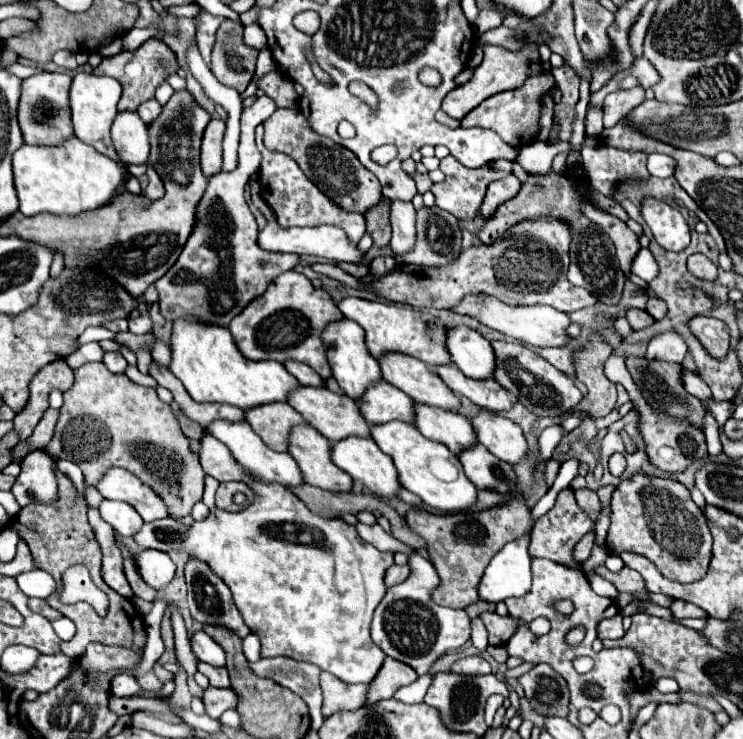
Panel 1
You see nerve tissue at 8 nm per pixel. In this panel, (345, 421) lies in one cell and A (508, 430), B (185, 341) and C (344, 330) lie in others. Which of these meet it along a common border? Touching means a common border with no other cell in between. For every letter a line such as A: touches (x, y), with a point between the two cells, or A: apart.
A: apart
B: touches (290, 393)
C: touches (350, 396)

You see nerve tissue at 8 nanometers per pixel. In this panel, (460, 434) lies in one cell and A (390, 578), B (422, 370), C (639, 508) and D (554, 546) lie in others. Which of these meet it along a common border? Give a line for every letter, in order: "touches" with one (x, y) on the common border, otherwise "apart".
A: apart
B: touches (436, 406)
C: apart
D: apart

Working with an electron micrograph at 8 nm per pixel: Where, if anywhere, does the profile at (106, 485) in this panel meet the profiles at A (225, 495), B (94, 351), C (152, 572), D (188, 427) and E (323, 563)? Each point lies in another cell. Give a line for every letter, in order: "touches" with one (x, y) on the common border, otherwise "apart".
A: apart
B: apart
C: apart
D: apart
E: touches (157, 519)

